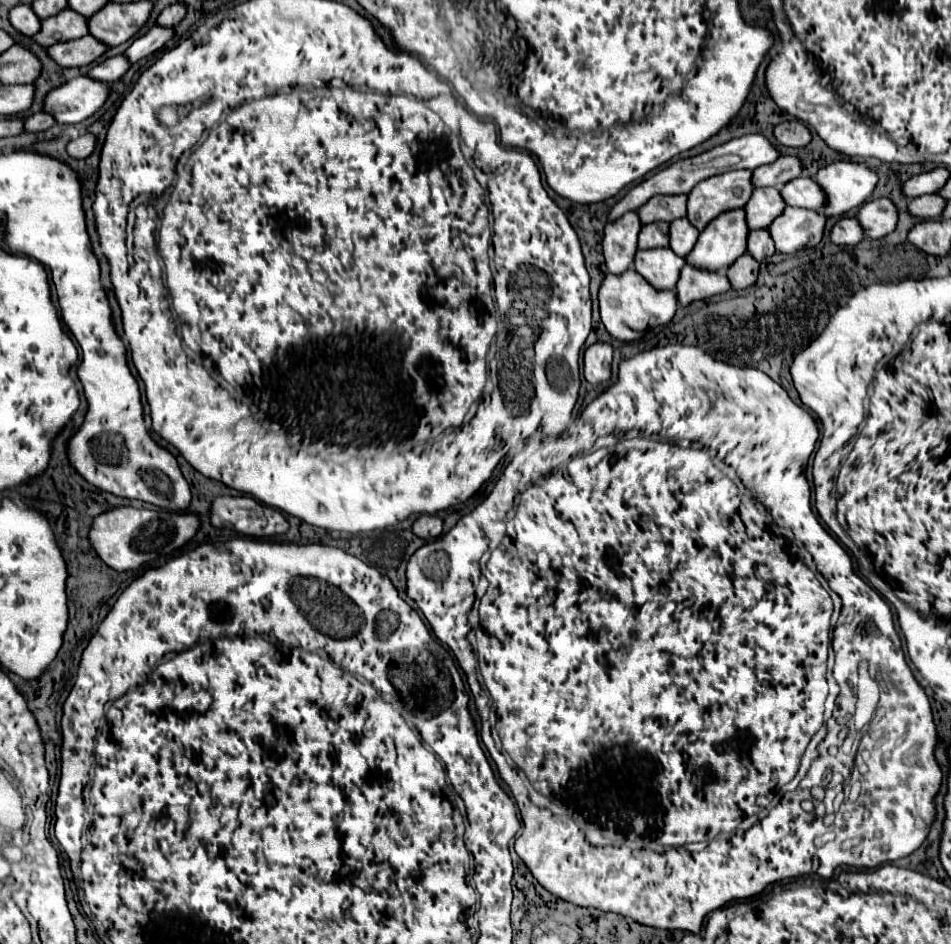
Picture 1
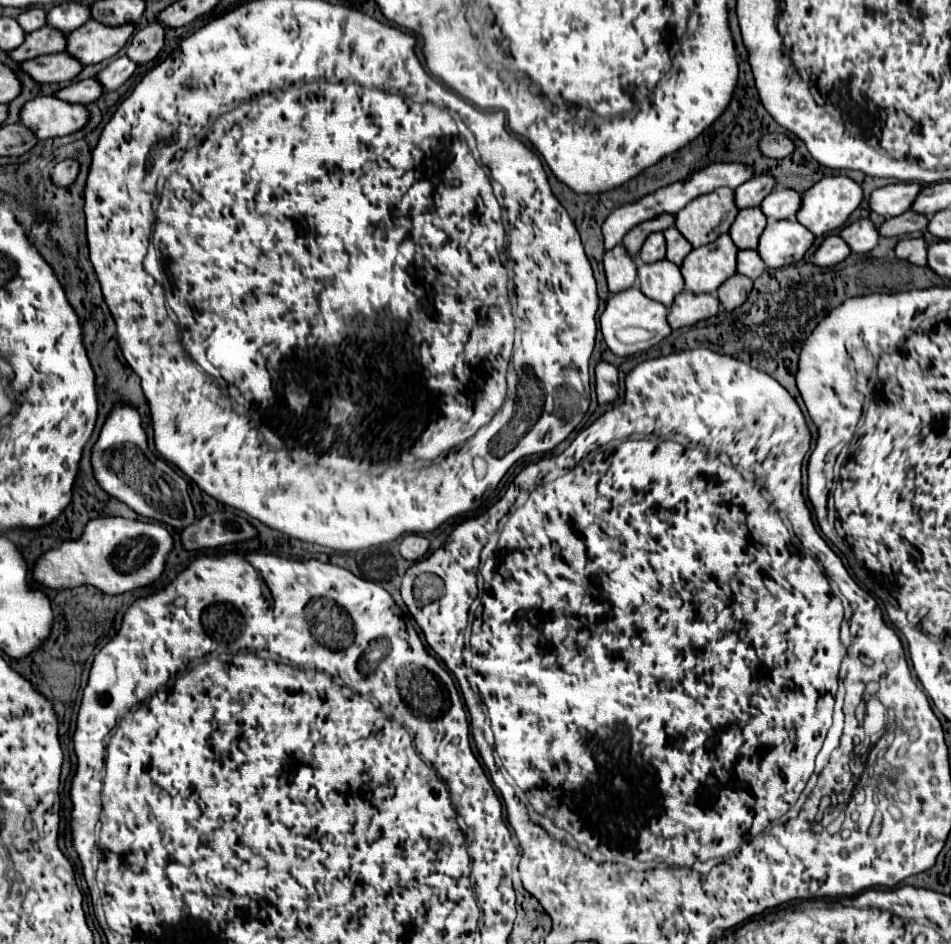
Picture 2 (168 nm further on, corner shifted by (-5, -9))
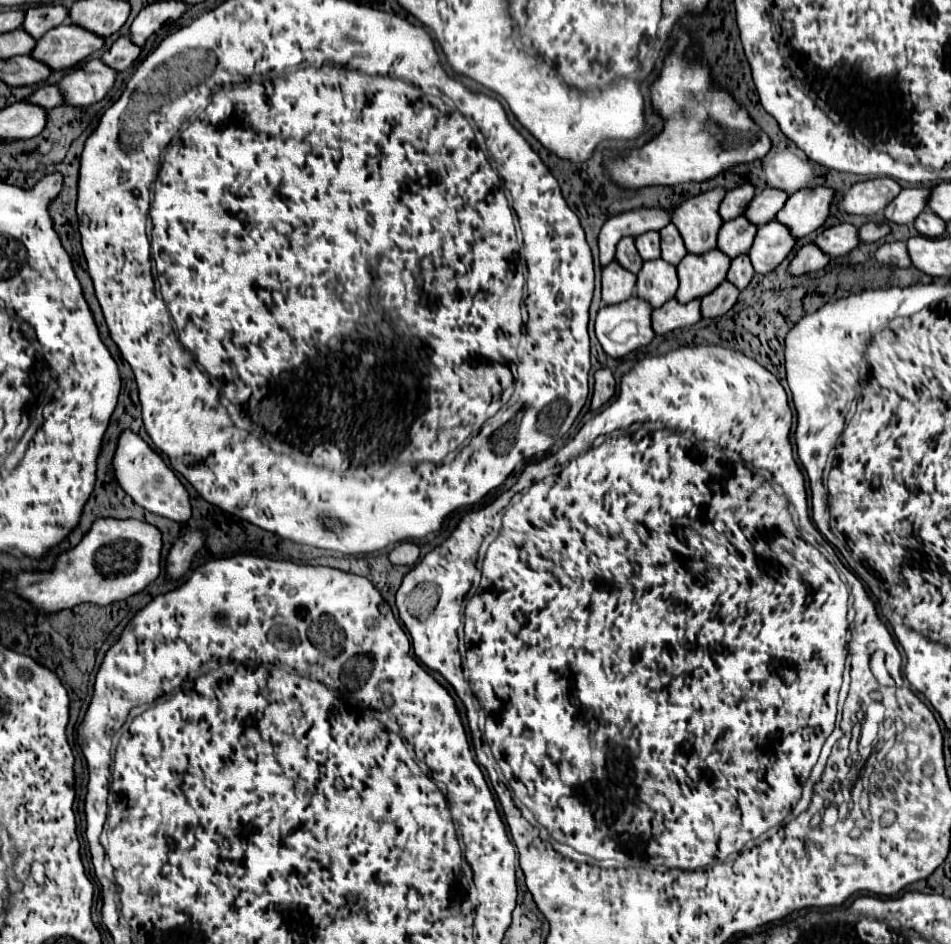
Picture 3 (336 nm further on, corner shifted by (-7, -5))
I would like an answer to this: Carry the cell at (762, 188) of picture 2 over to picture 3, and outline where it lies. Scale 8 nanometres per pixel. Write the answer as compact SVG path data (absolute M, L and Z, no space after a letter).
M745 184L745 186L739 186L731 192L727 192L721 206L719 206L721 220L729 222L729 220L741 216L745 212L745 206L751 202L753 194L755 194L755 188L751 184Z

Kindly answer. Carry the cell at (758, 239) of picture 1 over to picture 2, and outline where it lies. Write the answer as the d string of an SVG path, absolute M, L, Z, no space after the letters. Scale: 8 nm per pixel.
M739 250L737 254L737 272L751 276L753 280L757 280L763 272L765 272L765 262L759 256L757 250Z

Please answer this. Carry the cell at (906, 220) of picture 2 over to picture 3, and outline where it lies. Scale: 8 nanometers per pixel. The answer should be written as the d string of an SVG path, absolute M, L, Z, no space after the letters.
M867 222L859 228L857 236L859 236L859 242L861 244L869 244L869 242L877 242L881 240L883 236L889 234L889 224L873 224L873 222Z

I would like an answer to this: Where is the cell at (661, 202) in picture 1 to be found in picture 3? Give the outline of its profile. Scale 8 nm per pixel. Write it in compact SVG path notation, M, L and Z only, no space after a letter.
M631 236L621 238L621 242L617 244L615 260L617 260L625 270L629 270L629 272L633 272L633 274L637 274L637 272L639 272L639 268L641 268L641 264L643 264L643 260L641 260L641 256L637 254L637 250L635 250L635 246L633 246L633 238L631 238Z

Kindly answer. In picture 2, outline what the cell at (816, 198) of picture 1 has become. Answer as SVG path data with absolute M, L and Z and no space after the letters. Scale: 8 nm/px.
M781 186L781 188L773 190L761 202L761 208L763 208L763 214L767 214L767 218L775 218L775 220L787 218L787 220L793 220L795 214L799 212L801 200L803 200L803 196L797 190Z

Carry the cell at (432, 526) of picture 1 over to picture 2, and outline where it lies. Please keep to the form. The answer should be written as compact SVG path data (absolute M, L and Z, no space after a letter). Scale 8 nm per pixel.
M407 534L401 542L401 556L407 560L419 560L427 554L429 540L421 534Z

